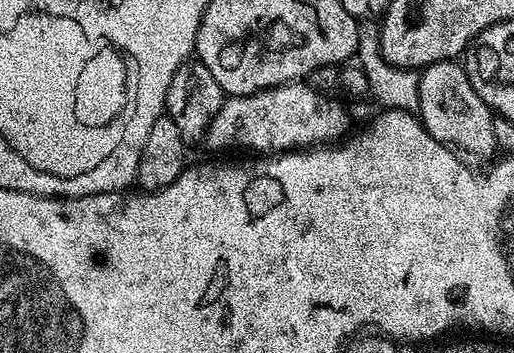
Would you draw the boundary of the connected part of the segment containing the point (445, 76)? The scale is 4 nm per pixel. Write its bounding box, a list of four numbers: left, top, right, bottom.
[416,60,498,157]

